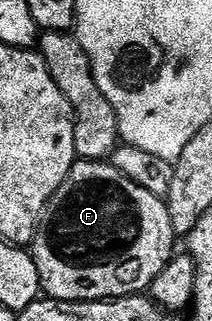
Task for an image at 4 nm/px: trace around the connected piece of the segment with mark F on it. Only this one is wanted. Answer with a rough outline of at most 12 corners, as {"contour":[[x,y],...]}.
{"contour":[[111,162],[73,165],[30,244],[47,298],[139,295],[178,237]]}

